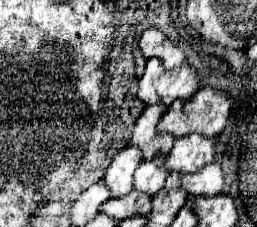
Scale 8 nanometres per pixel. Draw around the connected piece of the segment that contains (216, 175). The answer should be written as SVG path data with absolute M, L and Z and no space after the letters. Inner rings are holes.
M210 163L196 173L182 177L182 189L188 195L218 195L224 189L224 169L220 163Z

